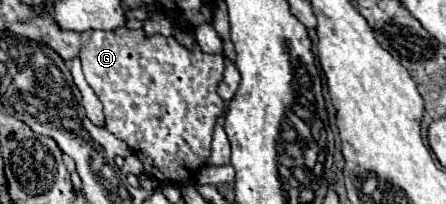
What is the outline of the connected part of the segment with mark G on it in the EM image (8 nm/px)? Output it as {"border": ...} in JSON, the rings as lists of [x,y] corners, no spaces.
{"border":[[[120,28],[110,32],[94,30],[80,50],[80,60],[86,82],[104,106],[104,128],[128,144],[128,148],[144,164],[144,172],[150,178],[166,184],[178,184],[182,180],[190,180],[192,174],[206,164],[216,118],[224,112],[224,100],[216,92],[224,74],[222,54],[206,54],[198,44],[188,50],[178,44],[174,36],[146,36],[142,28]]]}

